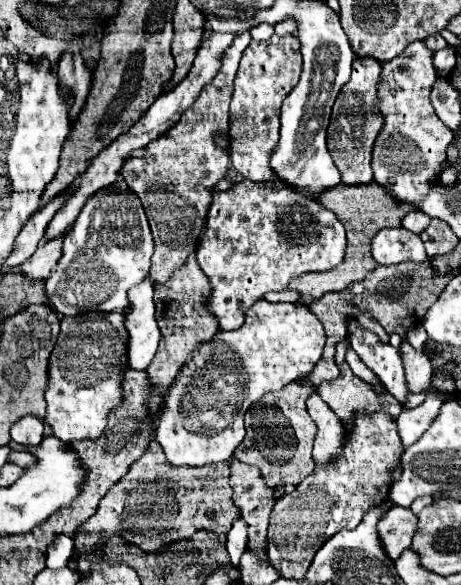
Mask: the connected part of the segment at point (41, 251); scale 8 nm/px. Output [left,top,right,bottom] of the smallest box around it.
[20,237,64,281]

